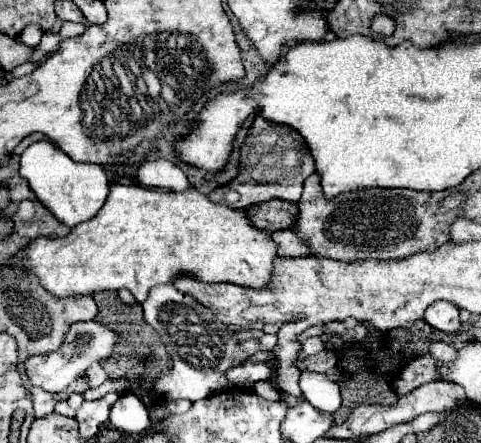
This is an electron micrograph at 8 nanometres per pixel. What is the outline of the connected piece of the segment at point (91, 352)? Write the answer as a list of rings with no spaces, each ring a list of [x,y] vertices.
[[[78,321],[78,323],[72,323],[70,331],[66,333],[64,343],[56,351],[44,353],[44,355],[30,355],[24,361],[26,377],[30,379],[30,383],[34,387],[40,387],[40,389],[44,389],[48,393],[62,393],[92,363],[106,361],[112,355],[116,343],[118,343],[118,333],[114,333],[106,325],[100,325],[98,321]]]

